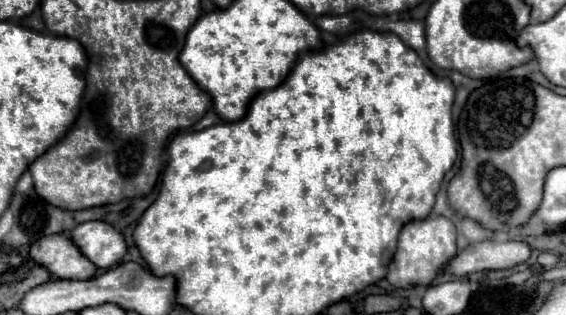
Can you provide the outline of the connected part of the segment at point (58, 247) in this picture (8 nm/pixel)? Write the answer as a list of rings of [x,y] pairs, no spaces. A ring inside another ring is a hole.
[[[50,234],[36,240],[30,258],[62,280],[88,280],[96,274],[96,266],[80,254],[80,248],[66,234]]]

